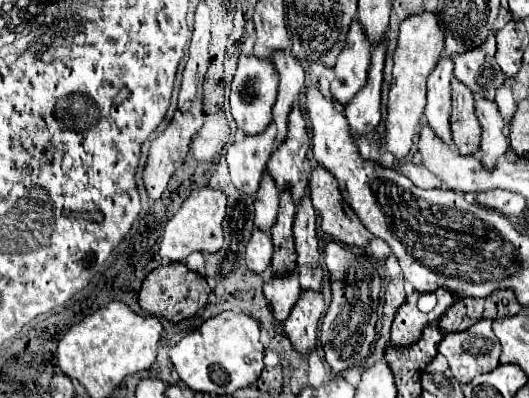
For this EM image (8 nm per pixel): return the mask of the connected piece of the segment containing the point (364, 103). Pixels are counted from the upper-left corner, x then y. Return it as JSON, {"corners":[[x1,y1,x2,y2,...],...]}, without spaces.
{"corners":[[383,39,371,51,371,67,367,73,365,87,345,105,345,117,353,133,371,133,381,121,381,79,383,79,383,59,385,59]]}

